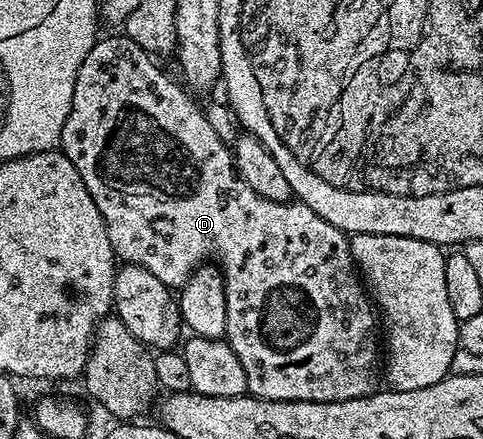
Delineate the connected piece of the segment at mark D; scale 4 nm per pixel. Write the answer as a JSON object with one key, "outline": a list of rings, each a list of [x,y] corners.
{"outline":[[[125,35],[119,37],[103,37],[100,36],[94,47],[89,51],[89,55],[85,55],[85,63],[81,63],[81,71],[77,71],[77,83],[73,87],[73,107],[69,111],[69,119],[65,119],[65,127],[59,136],[59,145],[61,151],[69,159],[69,163],[73,163],[73,167],[77,167],[77,175],[81,175],[81,183],[85,183],[85,187],[89,191],[89,195],[93,195],[93,203],[97,203],[97,211],[101,211],[101,219],[105,219],[105,227],[109,231],[109,243],[113,247],[116,258],[120,262],[136,265],[137,267],[145,267],[145,271],[157,275],[157,279],[161,279],[161,283],[165,283],[168,289],[178,291],[182,289],[184,283],[191,278],[192,273],[199,268],[200,265],[210,262],[214,259],[219,268],[223,270],[223,282],[225,283],[225,299],[227,300],[227,344],[233,347],[233,351],[237,355],[237,359],[241,359],[241,367],[245,367],[245,375],[247,376],[247,393],[253,397],[260,397],[262,401],[320,401],[321,403],[329,403],[330,401],[348,401],[349,399],[361,399],[368,397],[371,393],[376,392],[378,381],[381,381],[381,341],[375,338],[375,333],[371,328],[377,325],[377,313],[373,308],[373,302],[369,296],[368,290],[365,288],[364,282],[361,280],[360,274],[355,267],[355,260],[351,257],[351,242],[348,234],[342,229],[333,227],[333,223],[329,223],[325,219],[321,219],[321,215],[317,215],[309,208],[308,205],[300,203],[298,200],[290,201],[274,201],[273,199],[265,199],[261,195],[257,195],[257,191],[253,191],[248,187],[241,178],[239,178],[239,170],[235,168],[232,150],[217,137],[217,133],[209,125],[209,119],[206,118],[204,110],[199,109],[199,105],[194,101],[196,98],[178,80],[167,81],[167,77],[154,65],[152,54],[146,53],[141,46],[133,43],[133,39],[129,39]]]}

